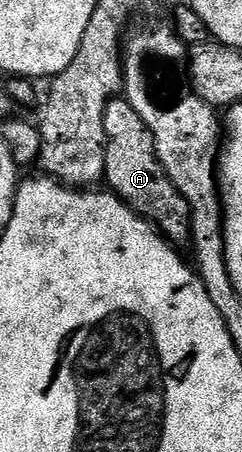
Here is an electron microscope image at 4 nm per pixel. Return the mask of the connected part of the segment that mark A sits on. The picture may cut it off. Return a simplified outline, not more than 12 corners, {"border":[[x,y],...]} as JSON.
{"border":[[131,101],[104,113],[107,189],[173,244],[190,204]]}

